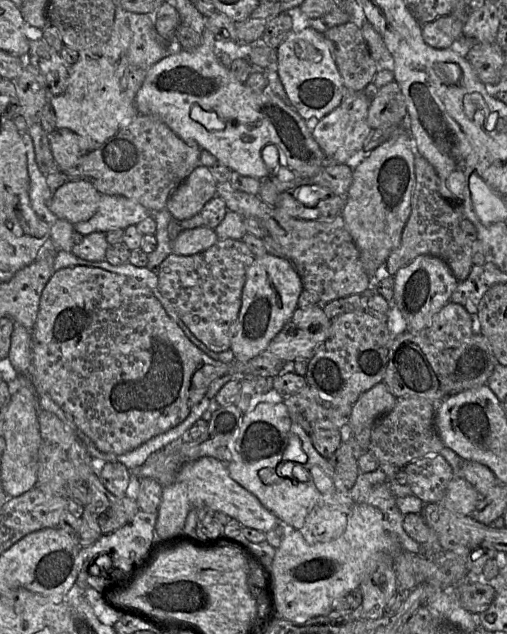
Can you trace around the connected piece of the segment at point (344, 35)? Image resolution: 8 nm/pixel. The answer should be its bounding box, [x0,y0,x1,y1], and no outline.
[324,20,377,91]

